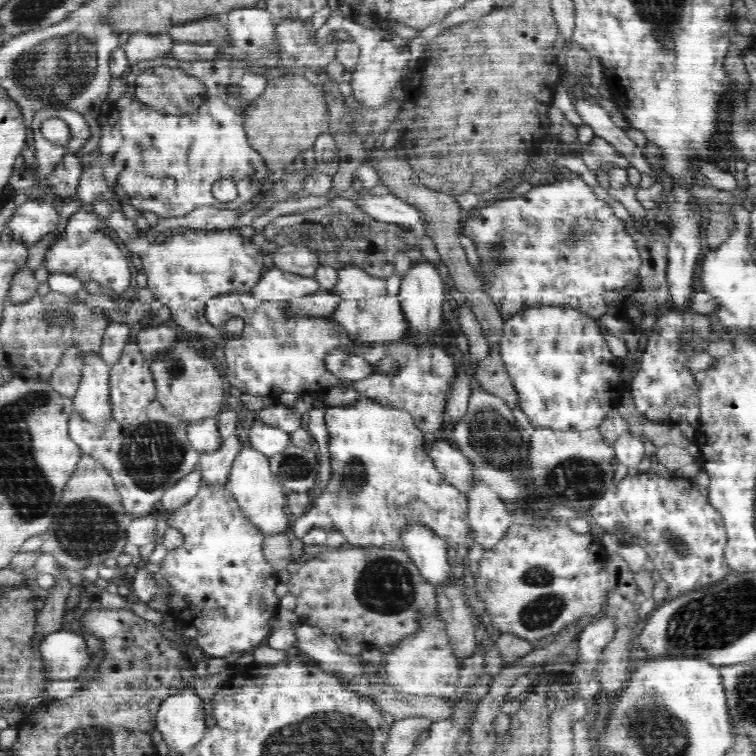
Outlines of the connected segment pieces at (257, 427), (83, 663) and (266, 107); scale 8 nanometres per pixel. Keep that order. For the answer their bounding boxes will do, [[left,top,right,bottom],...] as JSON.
[[250,420,291,458],[41,626,90,680],[245,74,329,175]]

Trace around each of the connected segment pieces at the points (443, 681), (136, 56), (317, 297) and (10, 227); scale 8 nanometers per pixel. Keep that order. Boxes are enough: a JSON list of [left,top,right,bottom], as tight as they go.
[[377,613,460,699],[125,32,174,65],[292,289,340,317],[6,198,60,246]]

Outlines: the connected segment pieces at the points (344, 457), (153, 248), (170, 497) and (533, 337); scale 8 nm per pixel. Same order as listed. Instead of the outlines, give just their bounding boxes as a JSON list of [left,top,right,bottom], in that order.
[[293,396,472,550],[106,206,266,343],[158,470,202,516],[499,306,627,431]]

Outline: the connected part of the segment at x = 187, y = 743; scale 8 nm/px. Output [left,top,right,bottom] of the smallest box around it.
[155,687,205,754]

